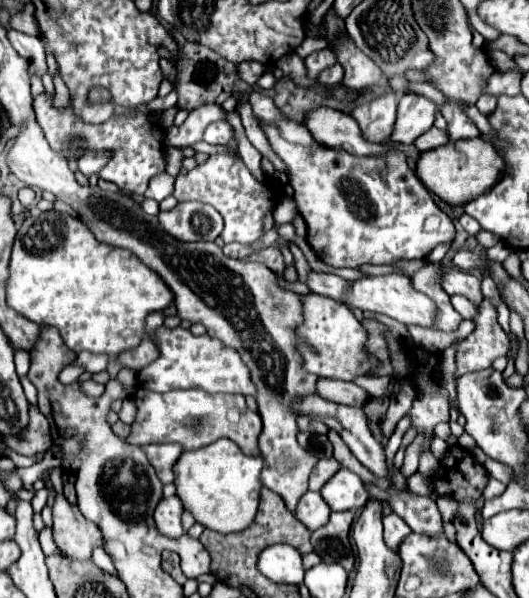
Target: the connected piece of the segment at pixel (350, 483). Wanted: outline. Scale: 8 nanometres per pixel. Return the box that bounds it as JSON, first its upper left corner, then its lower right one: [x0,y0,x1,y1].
[320,467,368,511]

